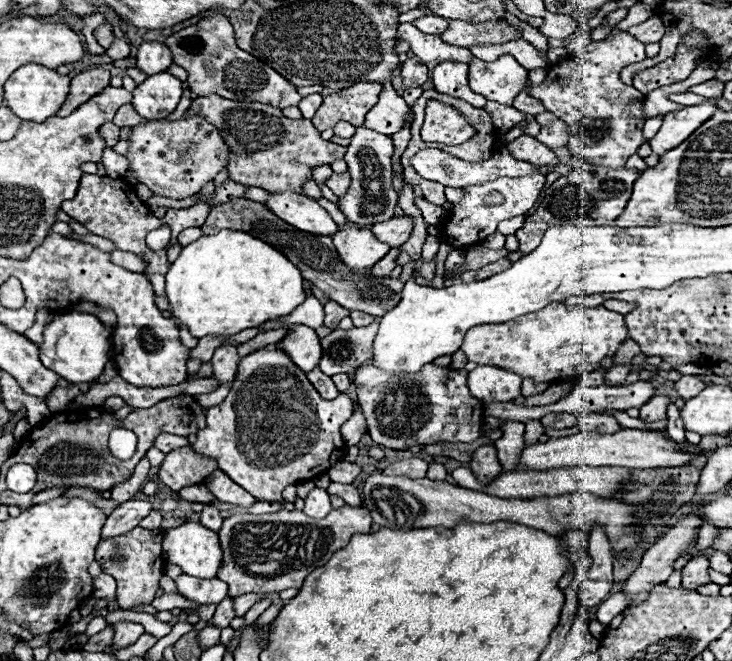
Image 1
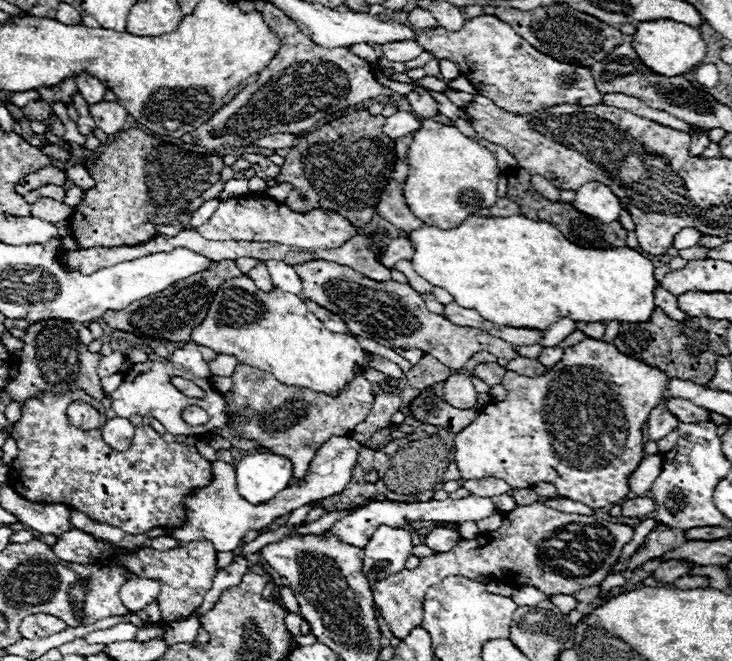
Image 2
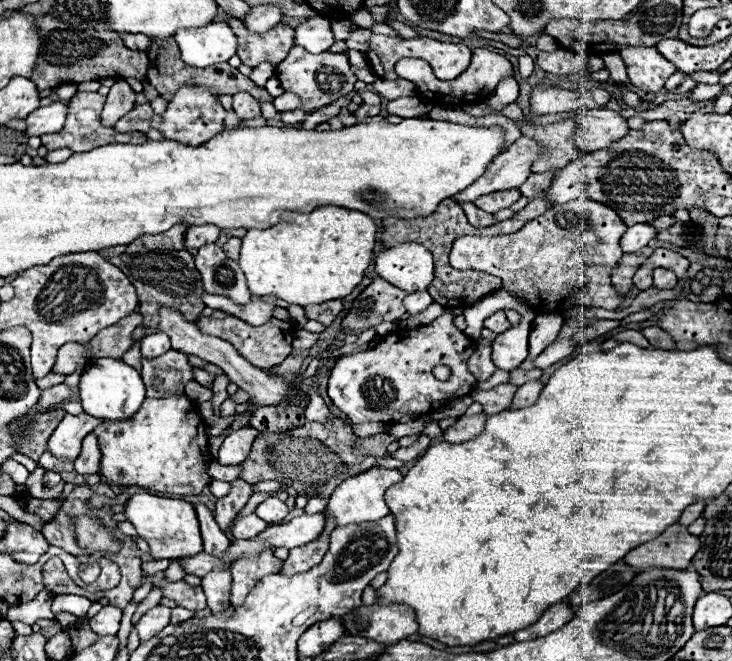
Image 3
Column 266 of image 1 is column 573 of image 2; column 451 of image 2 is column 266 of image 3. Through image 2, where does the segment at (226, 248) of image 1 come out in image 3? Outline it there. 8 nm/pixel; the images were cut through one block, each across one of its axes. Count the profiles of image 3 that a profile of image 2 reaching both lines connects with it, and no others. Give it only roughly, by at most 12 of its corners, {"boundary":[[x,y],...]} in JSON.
{"boundary":[[322,206],[248,230],[252,296],[344,298],[374,258],[374,218]]}

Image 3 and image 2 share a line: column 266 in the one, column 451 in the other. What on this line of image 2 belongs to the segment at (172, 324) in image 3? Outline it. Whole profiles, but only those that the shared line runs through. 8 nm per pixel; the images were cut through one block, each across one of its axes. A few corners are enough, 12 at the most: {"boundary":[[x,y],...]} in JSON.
{"boundary":[[450,374],[444,400],[454,408],[474,408],[476,390],[468,376]]}

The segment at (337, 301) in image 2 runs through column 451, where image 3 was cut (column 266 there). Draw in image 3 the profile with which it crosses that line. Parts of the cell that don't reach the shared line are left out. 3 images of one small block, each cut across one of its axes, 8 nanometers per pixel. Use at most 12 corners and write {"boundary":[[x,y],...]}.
{"boundary":[[236,316],[198,318],[258,368],[292,352],[294,324],[270,318],[250,326]]}

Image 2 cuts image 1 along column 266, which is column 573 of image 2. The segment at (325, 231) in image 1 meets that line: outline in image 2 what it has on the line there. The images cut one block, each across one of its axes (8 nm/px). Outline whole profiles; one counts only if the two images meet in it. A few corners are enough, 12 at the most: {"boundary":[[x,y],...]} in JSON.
{"boundary":[[600,182],[576,190],[570,202],[596,220],[618,220],[620,200]]}

